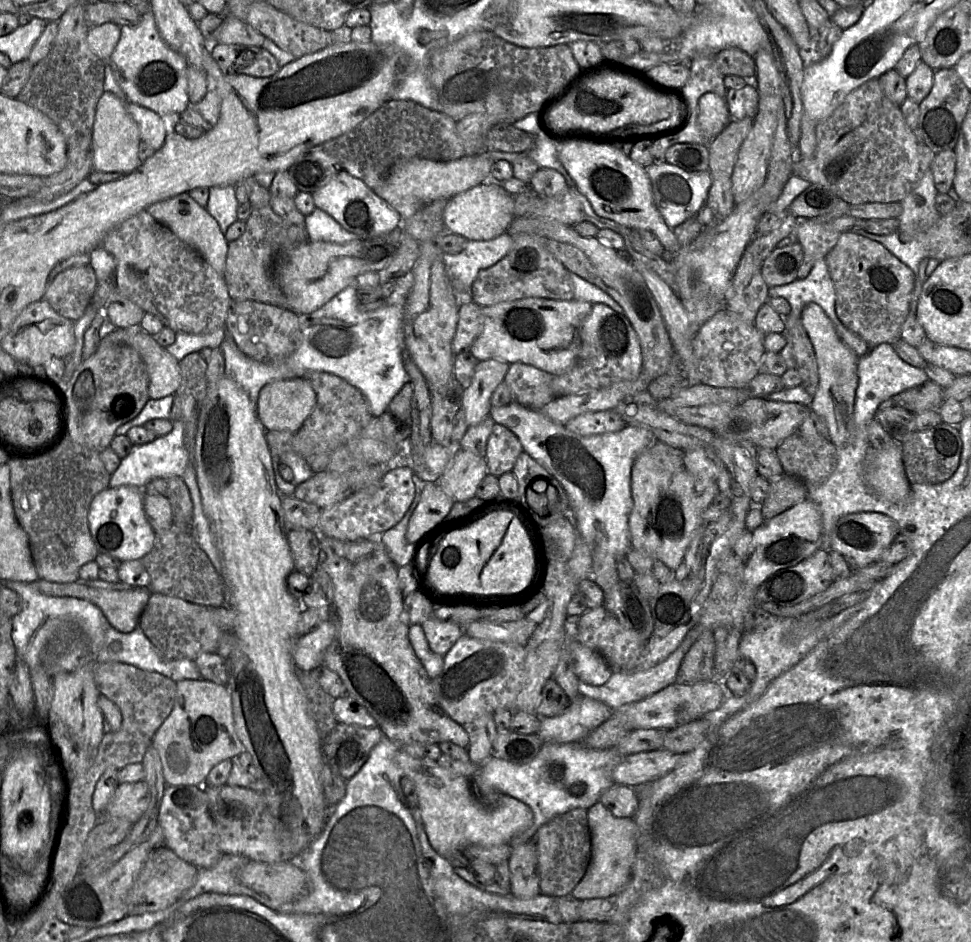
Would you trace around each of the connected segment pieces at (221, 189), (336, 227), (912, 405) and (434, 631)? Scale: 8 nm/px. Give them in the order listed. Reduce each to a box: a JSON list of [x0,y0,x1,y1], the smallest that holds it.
[[206,185,239,233],[304,207,361,244],[892,381,943,414],[422,618,463,656]]

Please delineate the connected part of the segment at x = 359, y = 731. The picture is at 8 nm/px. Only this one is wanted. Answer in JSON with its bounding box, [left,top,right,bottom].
[322,723,383,780]

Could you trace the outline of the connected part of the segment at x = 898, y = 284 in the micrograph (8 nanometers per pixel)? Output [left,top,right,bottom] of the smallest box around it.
[826,231,914,345]

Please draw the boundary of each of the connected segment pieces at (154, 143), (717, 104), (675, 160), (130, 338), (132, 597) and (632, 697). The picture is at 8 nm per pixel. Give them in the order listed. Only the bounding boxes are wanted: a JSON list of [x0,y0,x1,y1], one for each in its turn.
[[125,102,166,150],[697,92,731,138],[664,144,710,172],[107,326,181,399],[21,579,151,633],[577,626,703,714]]

